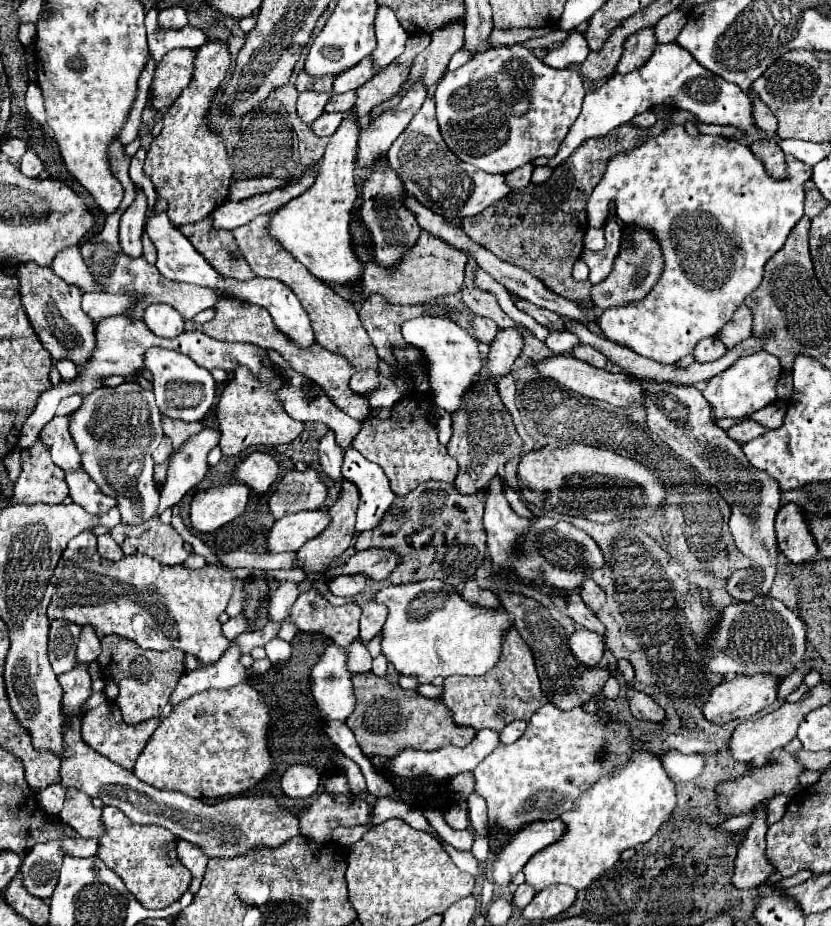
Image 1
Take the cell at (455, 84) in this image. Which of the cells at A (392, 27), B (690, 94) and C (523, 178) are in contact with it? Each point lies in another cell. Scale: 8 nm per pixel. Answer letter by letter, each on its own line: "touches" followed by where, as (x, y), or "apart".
A: apart
B: touches (570, 128)
C: touches (519, 166)

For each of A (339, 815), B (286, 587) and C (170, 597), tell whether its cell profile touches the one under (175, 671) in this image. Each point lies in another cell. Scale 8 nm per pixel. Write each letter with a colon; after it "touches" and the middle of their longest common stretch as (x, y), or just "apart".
A: apart
B: apart
C: touches (141, 646)

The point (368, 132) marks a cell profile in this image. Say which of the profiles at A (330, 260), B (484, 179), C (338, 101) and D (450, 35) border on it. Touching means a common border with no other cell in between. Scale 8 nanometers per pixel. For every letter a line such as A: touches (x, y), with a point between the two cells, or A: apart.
A: touches (357, 146)
B: touches (405, 127)
C: apart
D: touches (399, 101)

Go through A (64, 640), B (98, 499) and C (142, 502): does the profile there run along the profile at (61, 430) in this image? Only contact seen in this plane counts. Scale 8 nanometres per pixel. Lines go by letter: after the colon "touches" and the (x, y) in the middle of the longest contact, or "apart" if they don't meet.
A: apart
B: touches (73, 469)
C: touches (74, 442)

